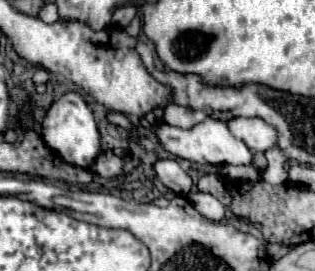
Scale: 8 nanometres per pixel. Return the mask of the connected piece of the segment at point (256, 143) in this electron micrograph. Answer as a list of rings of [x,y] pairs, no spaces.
[[[236,117],[227,122],[233,137],[243,141],[251,151],[267,151],[277,143],[277,133],[261,118]]]

